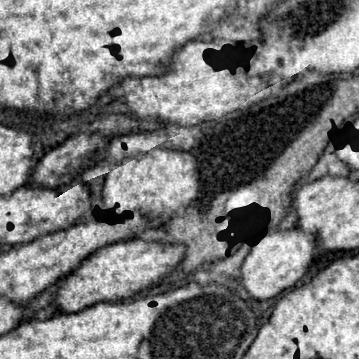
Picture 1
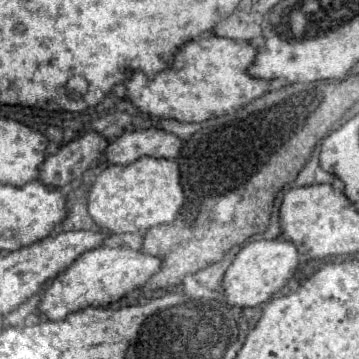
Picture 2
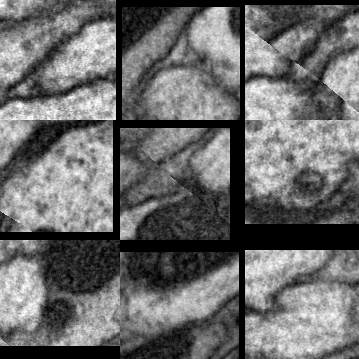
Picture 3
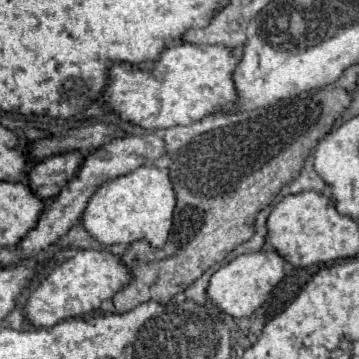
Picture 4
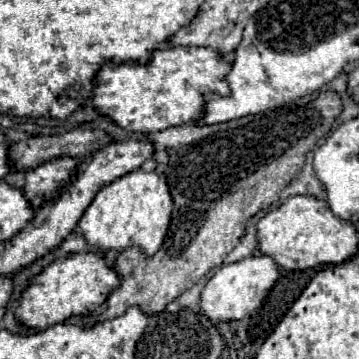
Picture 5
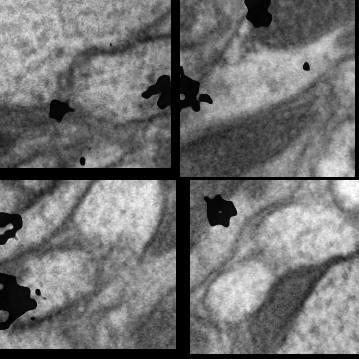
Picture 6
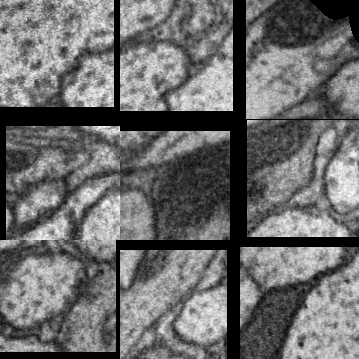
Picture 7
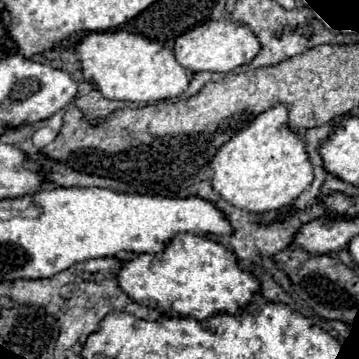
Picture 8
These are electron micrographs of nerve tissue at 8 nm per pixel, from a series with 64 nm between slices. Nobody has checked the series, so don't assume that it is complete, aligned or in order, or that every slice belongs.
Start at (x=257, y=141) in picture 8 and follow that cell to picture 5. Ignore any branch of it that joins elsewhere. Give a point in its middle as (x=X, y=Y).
(x=135, y=211)

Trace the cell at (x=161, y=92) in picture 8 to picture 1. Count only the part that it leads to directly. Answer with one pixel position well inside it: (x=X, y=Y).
(x=341, y=213)

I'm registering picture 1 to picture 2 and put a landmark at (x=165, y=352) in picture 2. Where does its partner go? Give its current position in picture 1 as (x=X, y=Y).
(x=178, y=347)

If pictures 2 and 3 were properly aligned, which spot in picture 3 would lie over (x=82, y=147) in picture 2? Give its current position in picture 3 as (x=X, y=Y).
(x=315, y=22)

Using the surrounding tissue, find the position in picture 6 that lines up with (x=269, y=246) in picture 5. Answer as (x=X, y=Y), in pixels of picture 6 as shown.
(x=279, y=240)

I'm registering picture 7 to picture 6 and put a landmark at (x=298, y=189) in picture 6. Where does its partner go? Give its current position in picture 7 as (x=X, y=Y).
(x=295, y=193)

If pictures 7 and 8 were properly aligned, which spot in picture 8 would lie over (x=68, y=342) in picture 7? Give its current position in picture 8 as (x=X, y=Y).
(x=357, y=86)

